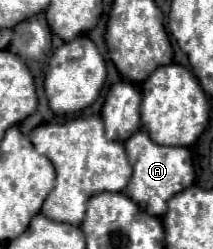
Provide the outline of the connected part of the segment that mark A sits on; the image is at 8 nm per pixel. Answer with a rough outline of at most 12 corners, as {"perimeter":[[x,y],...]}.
{"perimeter":[[137,131],[125,141],[133,167],[125,193],[163,217],[195,179],[187,147]]}

